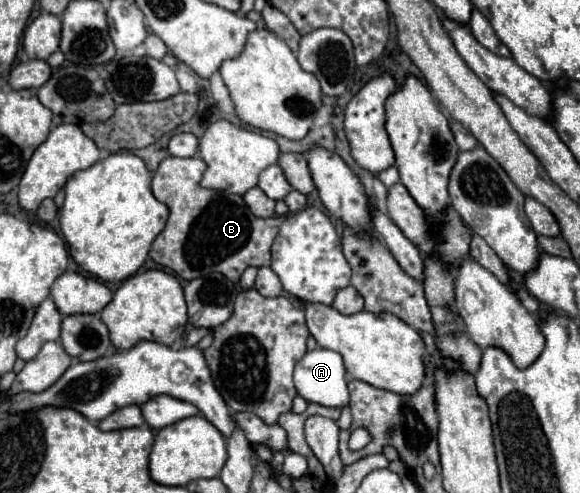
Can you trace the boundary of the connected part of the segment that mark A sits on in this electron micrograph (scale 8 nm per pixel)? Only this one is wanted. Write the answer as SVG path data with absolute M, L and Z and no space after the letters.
M317 347L295 365L295 389L309 403L343 409L349 405L345 367L339 353Z

